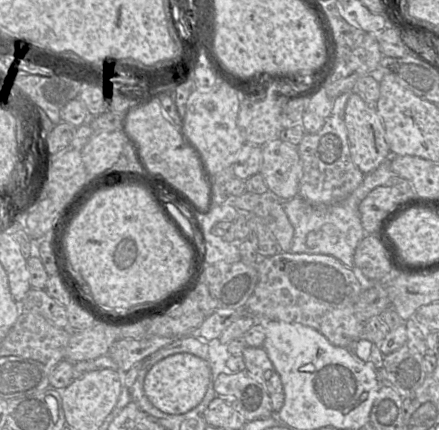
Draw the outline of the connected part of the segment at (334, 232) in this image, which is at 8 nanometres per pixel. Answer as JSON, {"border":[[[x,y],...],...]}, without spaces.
{"border":[[[389,160],[375,171],[364,174],[361,185],[344,201],[330,205],[312,205],[301,197],[284,201],[284,210],[294,228],[290,252],[294,254],[322,254],[339,260],[347,268],[354,268],[354,253],[360,241],[366,236],[362,227],[359,203],[375,188],[383,186],[393,175]]]}

